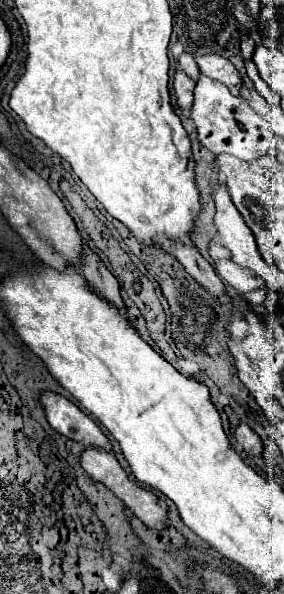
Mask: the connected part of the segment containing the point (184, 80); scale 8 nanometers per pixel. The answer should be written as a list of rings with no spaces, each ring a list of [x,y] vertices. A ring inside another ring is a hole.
[[[177,70],[177,72],[175,72],[173,86],[175,86],[177,104],[179,104],[183,110],[191,110],[191,106],[193,106],[193,88],[195,88],[195,82],[193,82],[183,70]]]

